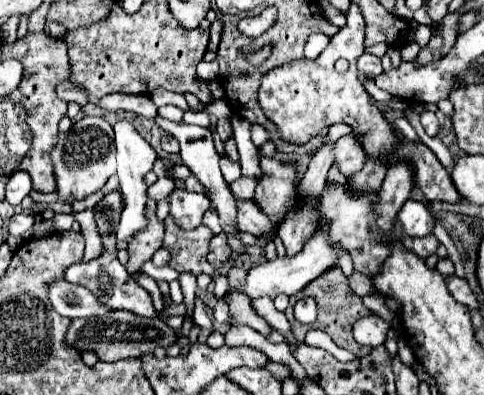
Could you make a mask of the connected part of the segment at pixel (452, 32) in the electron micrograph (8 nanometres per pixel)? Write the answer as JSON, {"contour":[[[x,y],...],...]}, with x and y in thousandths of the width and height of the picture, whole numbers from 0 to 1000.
{"contour":[[[928,33],[911,53],[907,84],[895,89],[886,114],[866,129],[866,139],[862,139],[866,165],[882,165],[890,154],[903,154],[932,129],[932,119],[940,114],[940,99],[944,99],[944,48],[948,48],[948,33]]]}

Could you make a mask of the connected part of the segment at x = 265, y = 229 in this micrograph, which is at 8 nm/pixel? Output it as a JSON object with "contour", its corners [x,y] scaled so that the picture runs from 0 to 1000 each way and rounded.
{"contour":[[[502,509],[494,519],[494,580],[502,590],[519,590],[527,600],[568,600],[572,595],[572,565],[560,559],[535,524],[527,524],[523,509]]]}

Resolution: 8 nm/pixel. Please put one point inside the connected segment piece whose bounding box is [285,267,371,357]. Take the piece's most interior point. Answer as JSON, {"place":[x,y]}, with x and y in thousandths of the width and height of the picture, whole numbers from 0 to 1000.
{"place":[698,777]}

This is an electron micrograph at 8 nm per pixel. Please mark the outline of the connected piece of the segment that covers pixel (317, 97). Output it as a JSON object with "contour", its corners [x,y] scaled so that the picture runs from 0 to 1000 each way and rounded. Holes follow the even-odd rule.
{"contour":[[[725,8],[717,28],[717,63],[700,73],[696,89],[684,94],[680,114],[671,119],[671,129],[659,139],[655,154],[638,154],[638,149],[610,154],[601,165],[560,175],[552,190],[543,190],[531,241],[535,271],[543,276],[548,296],[560,311],[568,311],[585,357],[618,362],[618,367],[659,342],[667,322],[684,322],[692,311],[717,311],[738,337],[750,337],[746,362],[750,377],[758,377],[758,392],[783,397],[804,418],[816,418],[820,408],[849,408],[862,448],[857,463],[886,509],[924,509],[924,514],[952,509],[957,499],[940,478],[928,433],[907,413],[899,387],[870,362],[845,362],[837,347],[833,357],[816,357],[816,347],[808,347],[808,316],[800,311],[791,286],[762,256],[762,235],[754,230],[738,185],[738,149],[754,129],[750,94],[754,94],[754,48],[738,8]],[[696,149],[721,154],[717,185],[692,180]]]}

